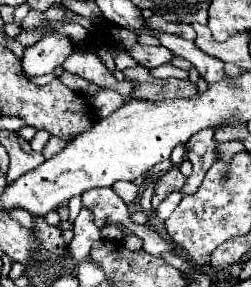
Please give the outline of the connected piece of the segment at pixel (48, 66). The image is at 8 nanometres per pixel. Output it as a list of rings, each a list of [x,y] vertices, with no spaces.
[[[54,34],[42,38],[40,42],[24,50],[24,58],[22,58],[24,74],[34,78],[34,76],[44,76],[54,72],[54,68],[62,66],[62,62],[72,52],[72,48],[74,44],[66,36]]]

